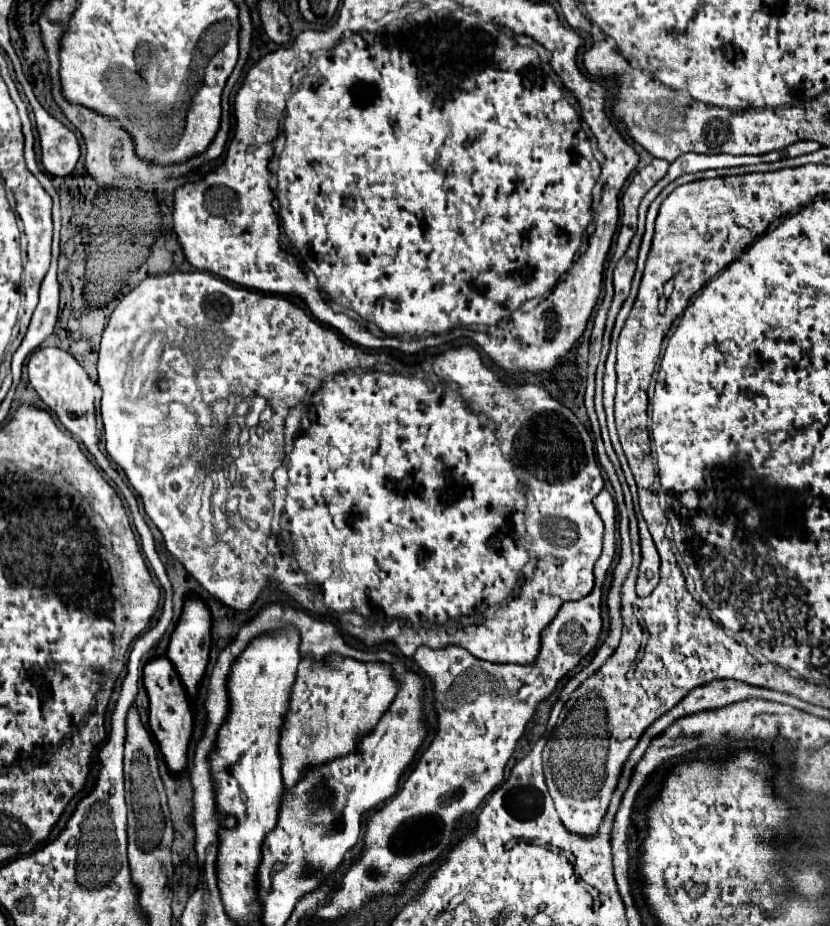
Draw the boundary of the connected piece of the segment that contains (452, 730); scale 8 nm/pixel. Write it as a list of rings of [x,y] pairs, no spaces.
[[[604,488],[594,498],[594,508],[600,514],[604,522],[604,548],[600,558],[594,564],[594,588],[592,592],[576,602],[564,602],[558,610],[556,618],[542,630],[542,646],[532,664],[496,664],[486,662],[480,658],[474,658],[468,650],[462,646],[446,646],[446,648],[428,648],[420,646],[414,654],[416,664],[432,678],[434,690],[436,690],[436,712],[438,712],[438,734],[430,748],[420,756],[414,772],[406,778],[402,790],[394,794],[386,802],[386,806],[380,812],[372,812],[368,816],[368,830],[364,836],[364,852],[360,860],[346,872],[342,878],[342,894],[398,894],[404,890],[404,882],[420,868],[436,860],[452,842],[452,830],[458,822],[468,824],[470,814],[480,806],[480,802],[492,792],[496,784],[502,782],[502,770],[506,762],[512,756],[512,750],[520,736],[524,734],[524,728],[528,720],[534,714],[534,708],[540,700],[544,700],[560,682],[562,676],[566,676],[572,668],[578,666],[578,662],[590,654],[596,648],[598,634],[602,630],[602,616],[600,616],[600,604],[602,604],[602,584],[606,580],[606,570],[610,568],[610,562],[614,558],[614,530],[616,530],[616,508],[610,492]]]

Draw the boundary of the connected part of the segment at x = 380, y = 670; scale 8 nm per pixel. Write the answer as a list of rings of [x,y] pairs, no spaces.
[[[306,654],[296,672],[296,680],[290,690],[288,712],[284,714],[284,722],[280,728],[280,758],[282,758],[282,782],[284,790],[292,792],[292,788],[312,770],[324,766],[336,758],[354,754],[364,736],[368,736],[378,720],[386,714],[390,704],[394,702],[400,690],[400,682],[392,672],[392,664],[388,662],[362,662],[356,658],[348,658],[342,654],[326,654],[322,660],[316,660],[312,654]]]

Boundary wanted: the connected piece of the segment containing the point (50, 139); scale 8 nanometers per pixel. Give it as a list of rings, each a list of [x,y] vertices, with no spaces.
[[[18,72],[18,80],[36,116],[36,130],[40,134],[44,170],[52,176],[70,176],[80,158],[80,144],[76,134],[40,106],[24,74]]]

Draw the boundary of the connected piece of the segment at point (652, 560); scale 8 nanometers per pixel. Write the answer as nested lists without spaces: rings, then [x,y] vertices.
[[[634,480],[628,482],[630,490],[632,490],[632,498],[634,498],[634,508],[636,508],[636,516],[638,516],[638,530],[640,530],[640,548],[642,548],[642,562],[638,568],[638,580],[636,580],[636,592],[638,596],[646,596],[654,590],[654,586],[660,580],[660,558],[656,552],[656,546],[652,542],[652,536],[646,528],[646,522],[638,510],[638,496],[636,496],[636,484]]]

